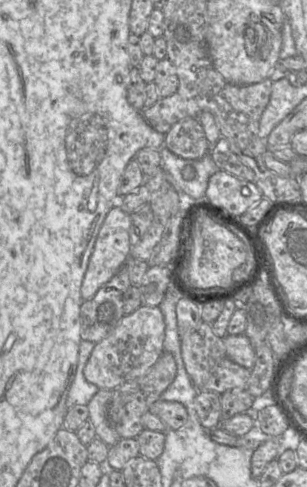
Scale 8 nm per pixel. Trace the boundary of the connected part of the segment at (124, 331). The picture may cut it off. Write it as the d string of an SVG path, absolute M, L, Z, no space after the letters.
M140 306L129 315L124 315L116 328L95 344L84 368L85 379L100 389L114 390L118 386L145 375L164 352L165 322L159 307Z

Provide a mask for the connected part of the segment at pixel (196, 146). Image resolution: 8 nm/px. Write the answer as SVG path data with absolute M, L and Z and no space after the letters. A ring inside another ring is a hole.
M184 118L165 135L165 146L183 159L198 160L210 153L210 143L197 118Z

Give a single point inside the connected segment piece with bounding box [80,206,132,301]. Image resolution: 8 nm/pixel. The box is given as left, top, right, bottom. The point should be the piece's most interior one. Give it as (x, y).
(112, 247)

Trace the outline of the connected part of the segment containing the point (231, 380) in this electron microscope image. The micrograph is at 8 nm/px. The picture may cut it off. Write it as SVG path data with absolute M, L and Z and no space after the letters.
M203 322L190 335L181 338L181 352L186 371L199 392L224 392L233 388L245 388L251 370L230 360L226 354L223 338L213 333L211 324Z

